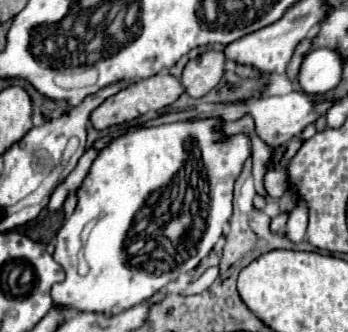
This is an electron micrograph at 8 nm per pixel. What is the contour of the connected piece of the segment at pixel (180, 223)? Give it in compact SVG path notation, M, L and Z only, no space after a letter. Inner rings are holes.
M204 119L146 127L126 133L98 151L84 183L76 191L78 203L72 217L56 233L52 257L62 265L66 279L50 289L54 307L116 315L144 303L166 283L196 269L198 263L208 257L232 215L234 181L250 155L250 141L246 135L232 135L220 141L220 133L214 129L218 121L220 119ZM204 169L210 185L208 207L204 207Z

